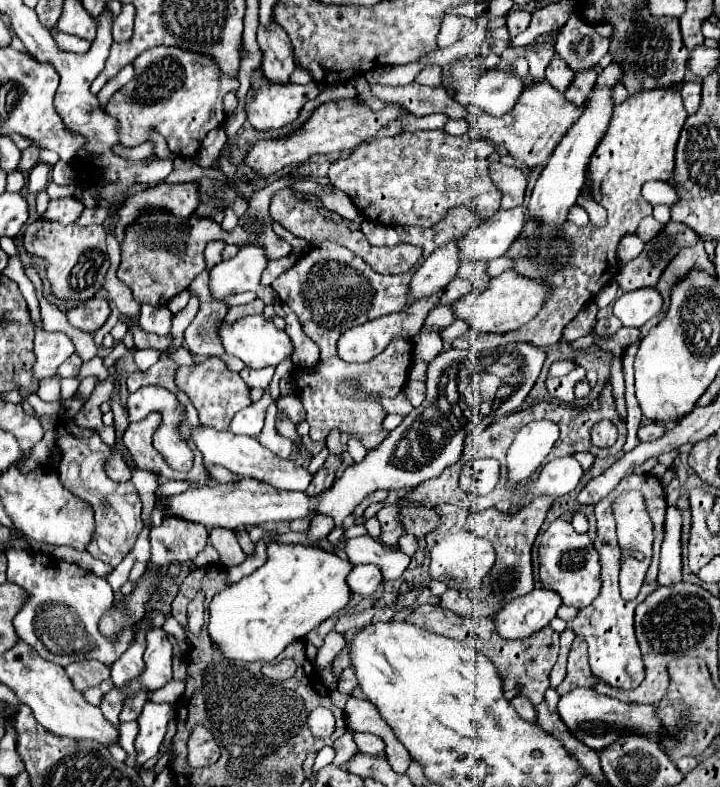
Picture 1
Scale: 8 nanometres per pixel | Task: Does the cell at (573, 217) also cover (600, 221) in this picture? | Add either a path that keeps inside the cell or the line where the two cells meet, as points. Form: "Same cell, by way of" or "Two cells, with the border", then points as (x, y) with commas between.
Two cells, with the border (577, 204), (580, 205), (580, 207), (583, 207), (588, 212), (589, 222)

